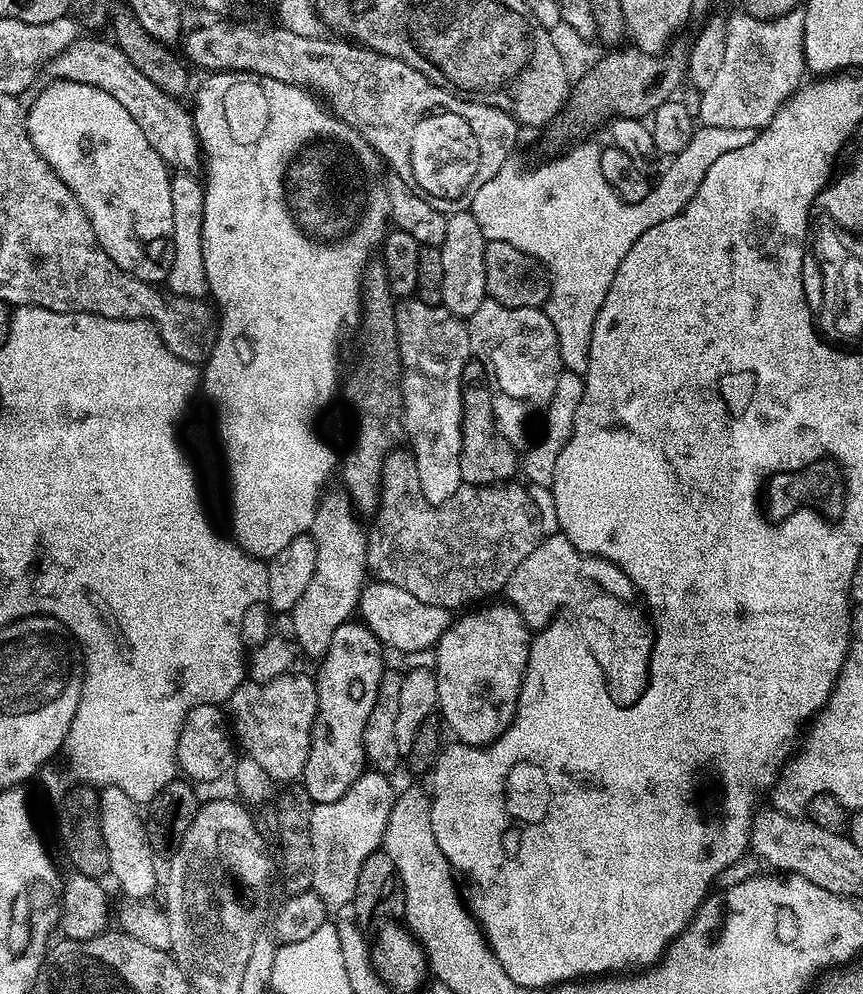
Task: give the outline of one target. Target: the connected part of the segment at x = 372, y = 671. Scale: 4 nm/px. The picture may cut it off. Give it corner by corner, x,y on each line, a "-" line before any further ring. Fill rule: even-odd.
349,622
338,626
338,630
334,630
334,638
330,638
330,646
319,663
321,664
320,676
315,677
318,690
318,710
316,711
316,725
312,731
310,758
306,760
306,770
302,777
304,789
310,794
313,804
338,802
366,771
364,755
366,722
370,722
370,714
378,698
378,686
386,671
384,655
386,655
384,645
363,622

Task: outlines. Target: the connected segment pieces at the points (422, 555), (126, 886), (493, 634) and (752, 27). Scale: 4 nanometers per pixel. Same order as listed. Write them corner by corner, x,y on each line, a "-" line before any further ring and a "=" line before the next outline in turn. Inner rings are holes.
400,450
389,452
384,459
380,504
374,513
376,525
372,532
370,528
368,536
368,567
371,575
379,583
410,590
418,602
430,602
430,606
449,610
464,610
477,602
487,601
492,598
487,596
492,596
495,592
503,593
508,587
510,574
522,566
526,554
539,546
542,539
537,501
527,492
529,489
523,483
516,483
462,486
454,498
446,503
431,504
426,502
422,494
418,470
411,453
402,454
=
110,786
109,788
99,789
100,794
100,817
102,818
102,838
106,842
106,850
108,851
108,871
111,879
116,879
116,884
125,892
128,898
148,898
151,892
158,888
158,880
156,884
156,860
157,853
152,851
152,838
150,835
149,825
140,817
142,812
141,805
134,802
134,798
130,798
130,794
125,794
123,790
118,790
118,786
=
507,602
491,604
465,611
461,620
460,617
453,619
452,627
445,630
440,643
434,649
438,712
447,731
449,728
460,739
457,741
464,746
495,744
496,739
512,725
532,645
530,629
525,624
522,614
518,614
518,610
=
795,10
773,20
739,14
727,17
726,58
714,82
699,93
698,120
703,127
730,126
730,130
765,128
778,110
801,87
804,66
804,14

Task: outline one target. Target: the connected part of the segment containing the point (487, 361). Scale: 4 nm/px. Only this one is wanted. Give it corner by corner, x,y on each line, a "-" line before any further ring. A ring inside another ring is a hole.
486,298
482,306
478,306
478,310
474,310
474,314
467,317
466,323
473,353
482,357
484,372
492,383
490,403
492,414
496,417
496,431
503,439
510,441
513,448
523,449
529,443
528,427
536,415
537,419
547,409
550,398
554,398
554,386
558,386
558,378
562,371
554,322
550,322
544,308
511,308
502,306
494,299

